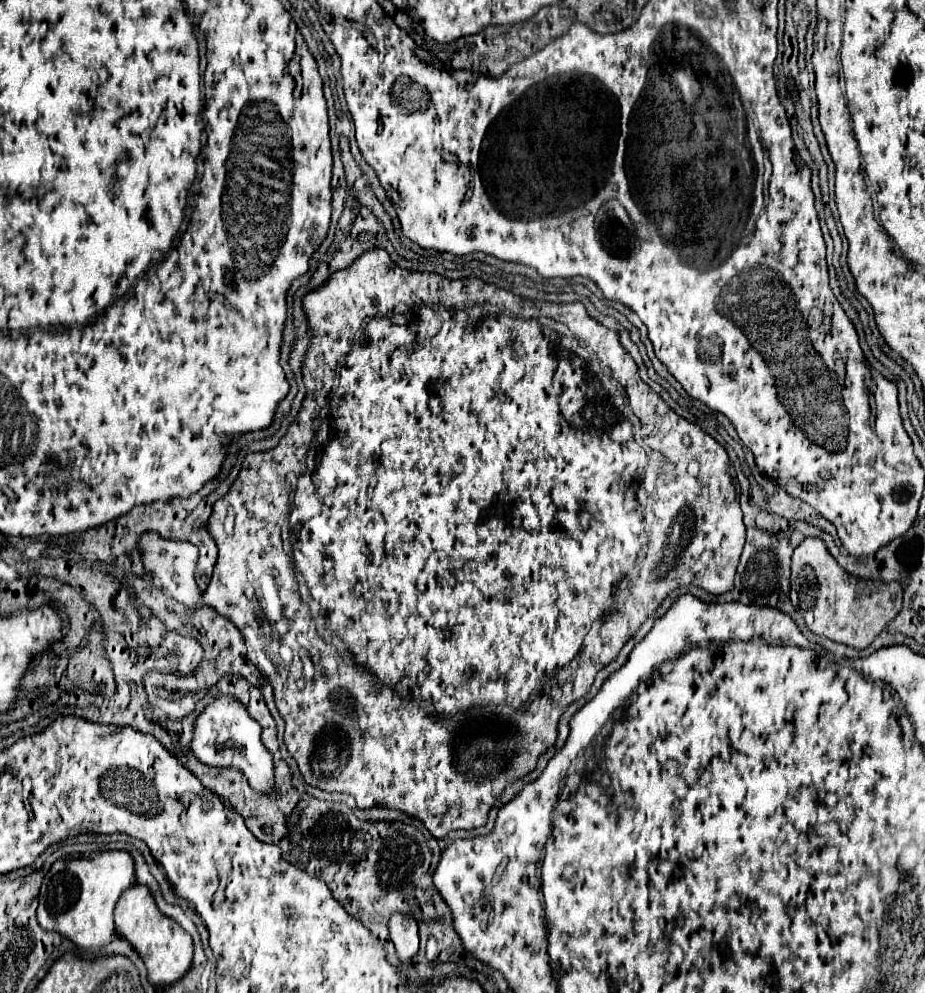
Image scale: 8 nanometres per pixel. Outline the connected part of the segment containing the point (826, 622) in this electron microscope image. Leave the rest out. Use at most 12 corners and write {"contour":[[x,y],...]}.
{"contour":[[821,539],[791,559],[811,633],[865,649],[897,617],[899,583],[843,571]]}

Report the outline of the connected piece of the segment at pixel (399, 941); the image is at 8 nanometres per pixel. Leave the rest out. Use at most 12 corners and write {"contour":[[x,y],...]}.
{"contour":[[393,915],[391,941],[403,965],[411,965],[419,951],[417,923]]}

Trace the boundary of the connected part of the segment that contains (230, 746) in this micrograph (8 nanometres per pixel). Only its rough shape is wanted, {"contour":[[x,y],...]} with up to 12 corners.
{"contour":[[215,697],[189,745],[209,767],[235,767],[257,793],[273,787],[259,723]]}

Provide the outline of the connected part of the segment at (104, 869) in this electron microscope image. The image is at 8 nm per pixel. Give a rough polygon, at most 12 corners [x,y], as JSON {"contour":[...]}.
{"contour":[[133,857],[59,859],[37,921],[97,951],[113,939],[115,903]]}

